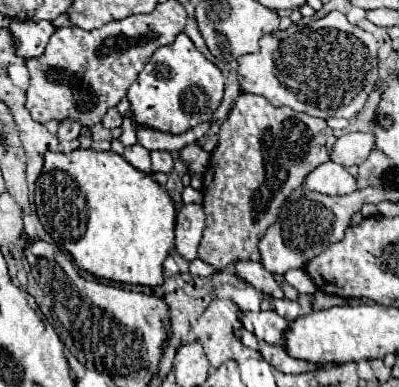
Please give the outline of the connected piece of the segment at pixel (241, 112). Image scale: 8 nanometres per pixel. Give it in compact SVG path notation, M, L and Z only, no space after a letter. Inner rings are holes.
M243 92L229 118L219 130L219 146L211 152L211 162L203 172L203 206L207 214L203 238L199 244L199 258L217 270L227 270L235 260L259 262L257 242L265 234L267 226L275 222L283 200L297 188L301 188L305 176L319 164L329 160L325 150L327 122L313 118L291 108L277 108L267 98Z

